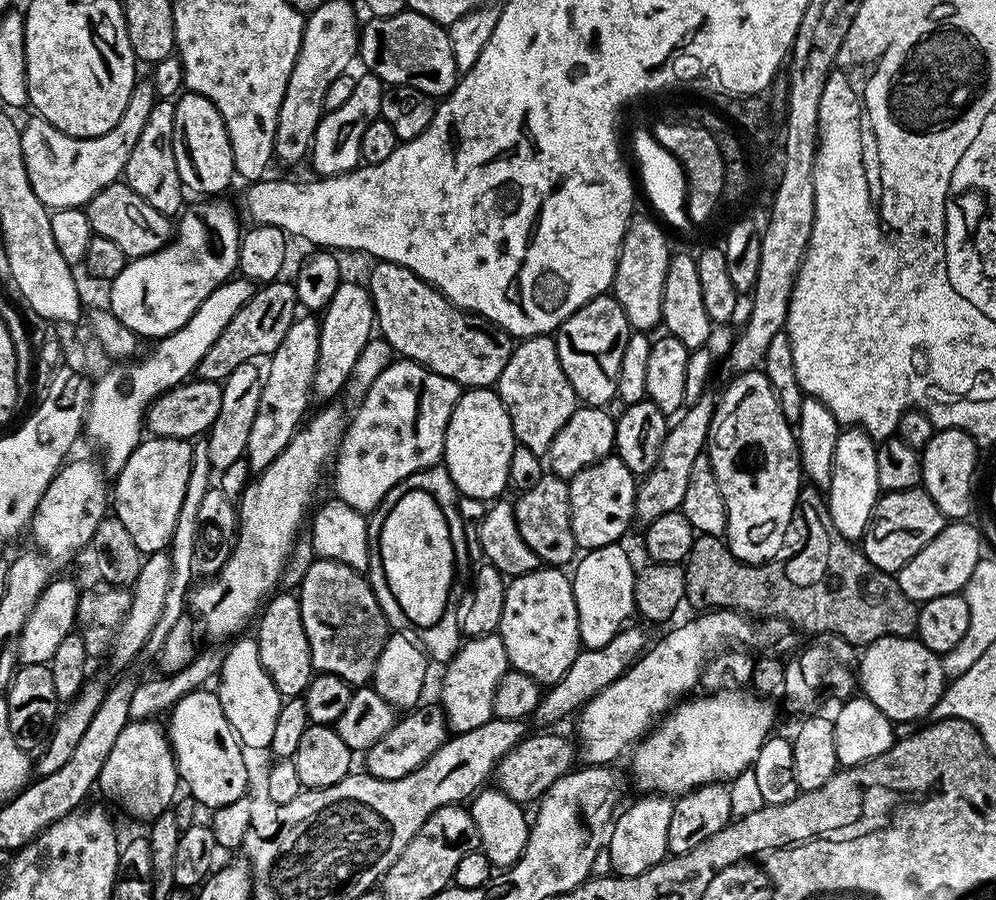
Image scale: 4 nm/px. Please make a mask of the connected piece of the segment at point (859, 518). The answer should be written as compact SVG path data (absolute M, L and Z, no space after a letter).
M855 426L845 427L838 438L838 446L834 446L834 474L826 490L826 503L834 526L838 526L838 534L853 542L863 541L876 501L882 495L878 482L877 447L873 437Z

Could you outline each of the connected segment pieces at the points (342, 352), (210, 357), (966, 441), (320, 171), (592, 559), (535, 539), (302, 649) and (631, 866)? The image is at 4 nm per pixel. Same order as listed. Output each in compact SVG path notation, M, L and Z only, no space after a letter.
M342 282L334 290L328 305L319 317L318 366L314 370L312 383L313 397L320 402L330 402L334 396L345 391L348 381L352 379L355 363L362 354L368 340L374 336L376 328L376 311L372 305L372 293L363 283L348 284Z
M277 278L270 284L257 287L250 302L246 302L246 306L242 306L242 310L230 318L230 323L226 330L222 330L222 334L218 334L214 346L206 350L202 362L198 362L195 375L202 380L223 382L239 365L259 361L259 356L271 357L272 352L282 346L282 338L286 338L286 330L290 330L297 315L295 283L288 281L287 284L284 278Z
M942 428L933 434L930 442L920 452L920 479L924 491L934 498L934 502L942 514L949 521L964 522L969 519L972 512L972 479L976 476L976 447L978 441L969 432L964 432L961 428Z
M364 75L368 76L356 76L354 94L350 94L350 99L342 106L325 111L324 117L318 122L310 153L312 168L316 171L313 173L317 177L341 176L361 167L362 134L366 134L366 126L370 126L370 122L379 117L386 87L385 81L379 75Z
M621 543L589 549L577 561L575 572L572 572L572 589L575 605L578 606L579 632L581 645L584 648L598 649L606 646L627 620L635 613L634 582L636 566L633 566L629 554Z
M545 474L530 490L515 497L514 511L518 522L518 534L534 550L534 554L548 566L568 566L577 559L578 545L570 522L570 490L568 480L562 476Z
M288 590L277 591L263 605L255 628L254 639L258 642L262 666L266 666L266 674L270 674L274 686L278 686L281 697L303 697L313 680L314 669L310 658L310 642L306 640L306 629L302 626L299 595Z
M648 794L645 800L632 804L615 817L608 834L607 846L613 863L612 871L618 876L642 876L646 870L660 864L669 855L668 831L673 801L664 794Z

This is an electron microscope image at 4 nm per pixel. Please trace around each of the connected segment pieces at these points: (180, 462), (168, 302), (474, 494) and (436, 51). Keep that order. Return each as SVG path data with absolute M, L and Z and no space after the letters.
M152 436L141 439L126 466L115 473L110 504L114 515L134 537L134 546L138 546L140 553L162 552L171 544L174 526L178 526L178 510L182 510L182 498L186 498L186 482L190 482L191 465L192 444L189 441Z
M200 198L197 199L200 200L197 204L190 205L191 203L189 203L187 207L179 213L178 219L174 224L174 235L172 239L169 240L166 247L160 248L154 254L150 254L149 256L137 256L129 259L127 263L125 263L122 274L111 277L110 284L112 284L112 289L108 292L108 300L112 303L109 304L110 310L120 321L122 321L123 324L130 326L130 330L134 330L137 336L141 338L147 338L147 336L152 336L151 338L159 338L161 336L169 336L172 332L178 331L194 314L194 310L198 310L198 306L202 306L202 302L206 302L206 298L210 298L210 294L217 291L217 289L223 285L224 281L229 279L229 277L237 271L236 263L238 262L238 250L240 249L240 237L242 235L242 227L240 228L241 217L238 215L238 212L238 217L236 217L235 210L232 209L226 201L220 199L224 198Z
M474 387L461 391L460 401L454 406L454 414L448 423L442 457L443 467L448 469L449 477L456 484L459 495L464 498L469 496L472 500L492 500L495 496L502 495L504 488L509 487L510 454L514 454L516 446L516 435L510 426L510 414L500 400L499 391Z
M405 10L393 16L378 16L368 21L360 29L359 63L364 63L365 69L376 74L385 74L389 85L409 84L418 90L422 90L433 98L443 98L456 87L458 73L454 62L454 50L450 50L450 38L445 25L435 24L430 18L422 14Z

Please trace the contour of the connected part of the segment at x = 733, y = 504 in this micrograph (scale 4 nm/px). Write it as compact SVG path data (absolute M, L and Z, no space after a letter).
M763 371L741 372L736 381L719 397L716 413L712 416L712 430L706 455L718 478L722 498L728 511L726 543L737 558L745 564L766 564L777 559L784 548L792 515L797 515L802 487L802 469L798 455L796 433L793 425L786 422L778 406L778 398L764 377Z

